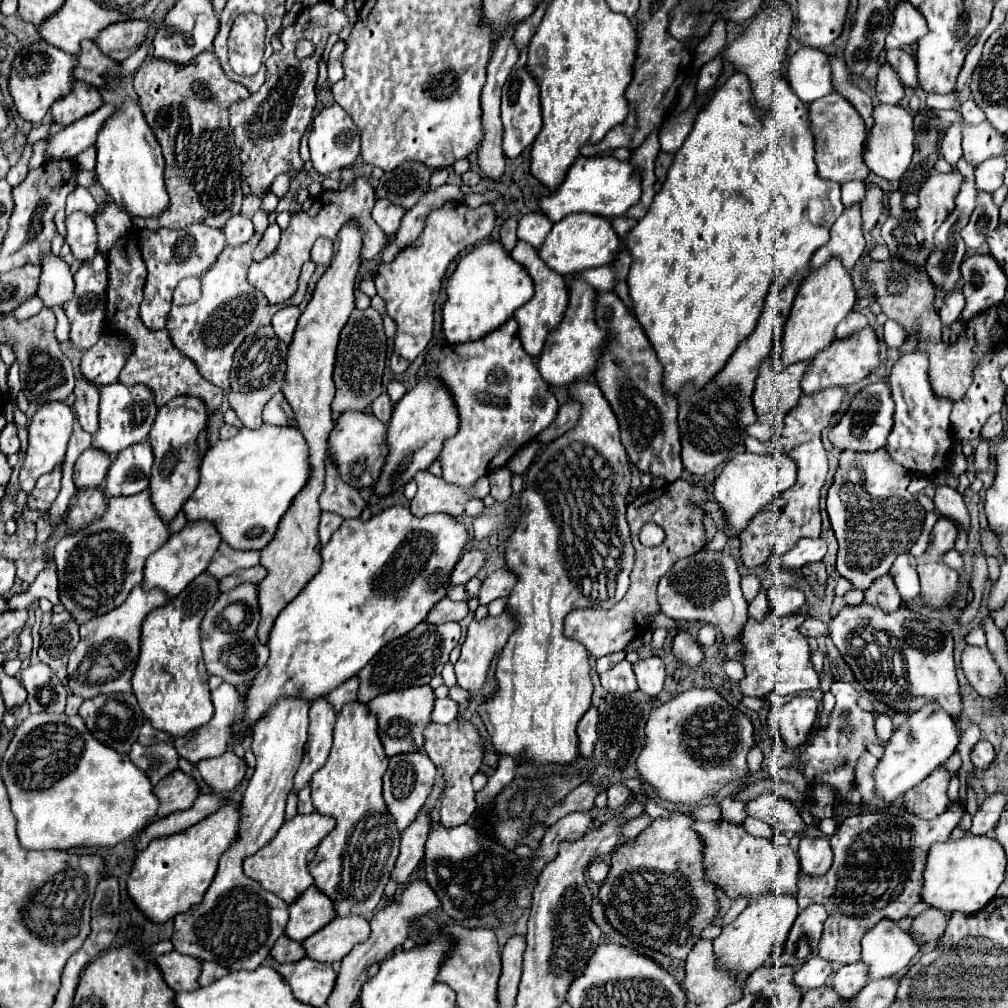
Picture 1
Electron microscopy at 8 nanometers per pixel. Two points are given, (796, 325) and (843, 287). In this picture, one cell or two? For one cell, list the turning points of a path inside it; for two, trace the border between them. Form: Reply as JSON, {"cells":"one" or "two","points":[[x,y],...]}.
{"cells":"one","points":[[807,315],[842,286]]}

